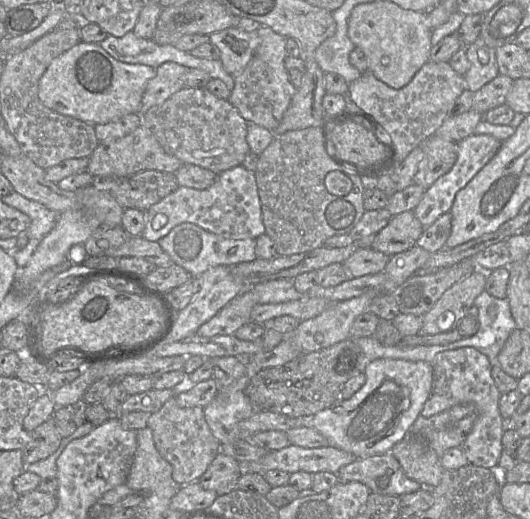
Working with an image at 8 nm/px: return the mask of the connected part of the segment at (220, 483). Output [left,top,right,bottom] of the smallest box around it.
[198,451,240,495]

